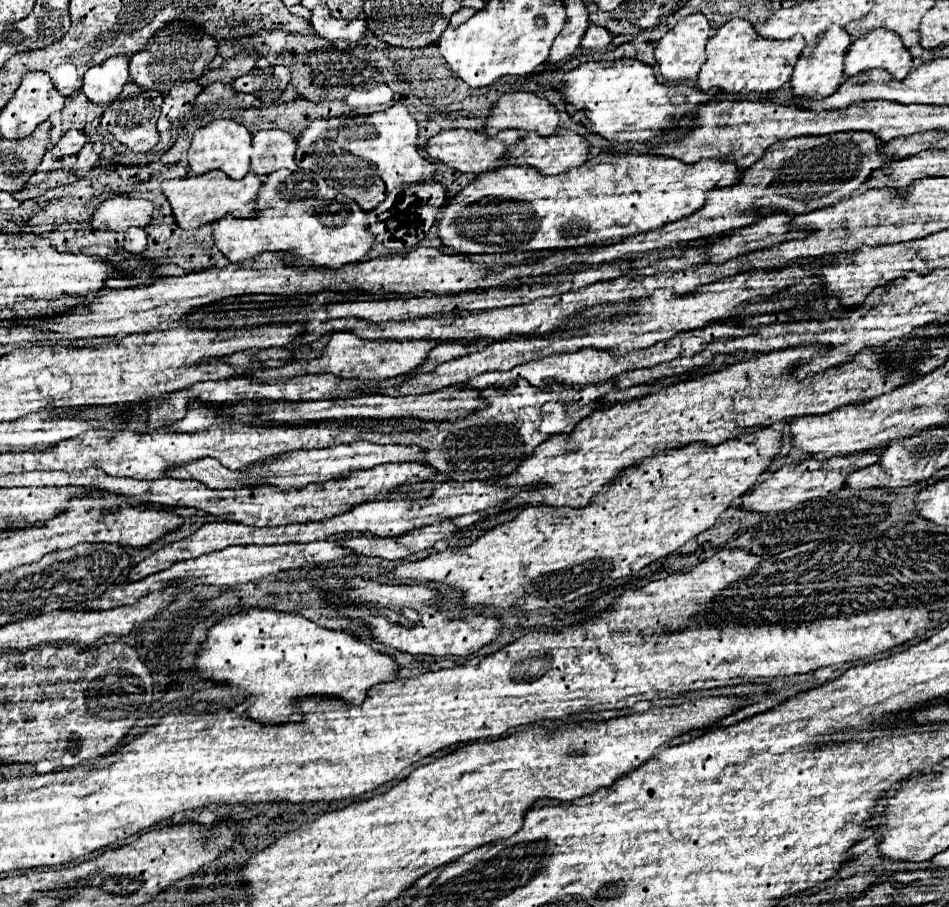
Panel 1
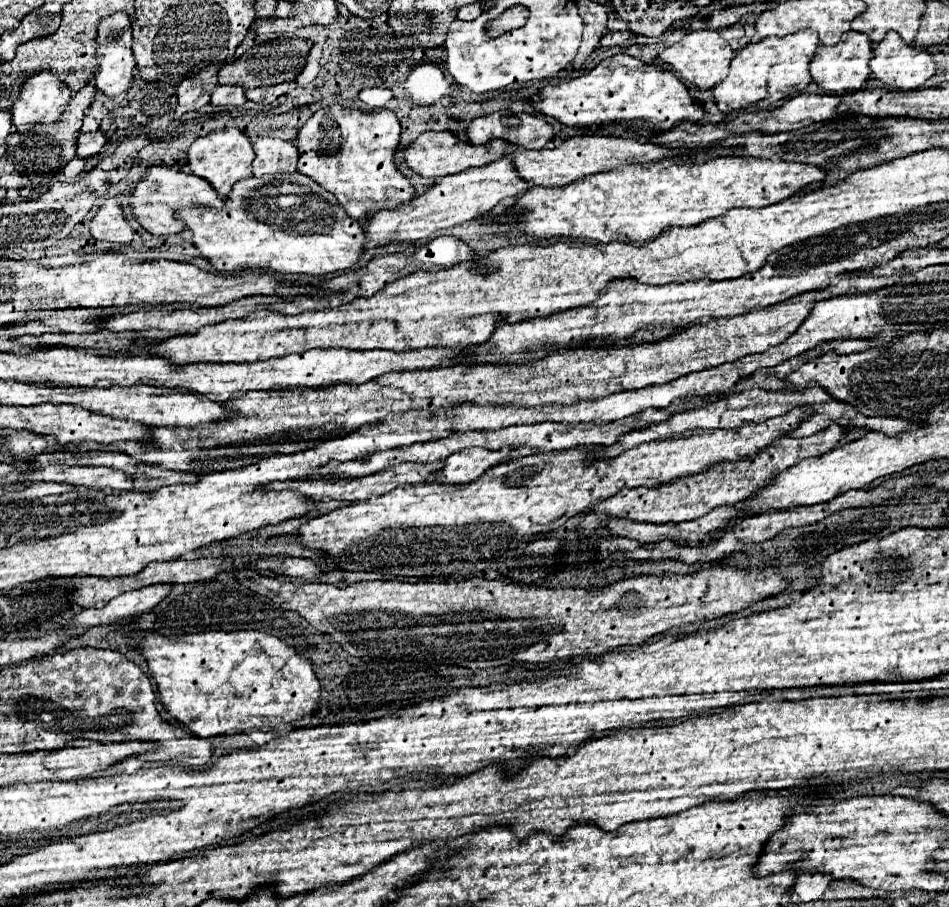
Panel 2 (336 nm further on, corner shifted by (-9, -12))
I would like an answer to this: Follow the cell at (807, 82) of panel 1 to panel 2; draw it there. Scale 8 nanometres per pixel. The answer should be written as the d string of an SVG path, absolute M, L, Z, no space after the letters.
M846 31L846 35L842 35L842 39L836 45L832 45L832 47L820 45L816 49L816 55L810 63L812 81L826 93L858 91L866 85L866 81L870 77L870 67L868 67L870 55L872 55L872 43L868 39L868 35L858 33L858 31Z

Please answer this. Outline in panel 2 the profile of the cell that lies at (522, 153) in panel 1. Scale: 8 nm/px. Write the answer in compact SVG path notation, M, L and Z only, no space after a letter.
M500 157L494 163L484 167L470 167L462 173L448 175L446 179L436 179L434 187L424 195L410 199L410 203L402 203L402 207L382 209L374 219L368 219L368 227L364 229L366 237L378 245L386 243L414 243L418 239L428 239L440 229L454 227L458 223L466 223L470 219L482 217L486 211L496 207L506 197L518 197L530 187L524 181L510 157Z

